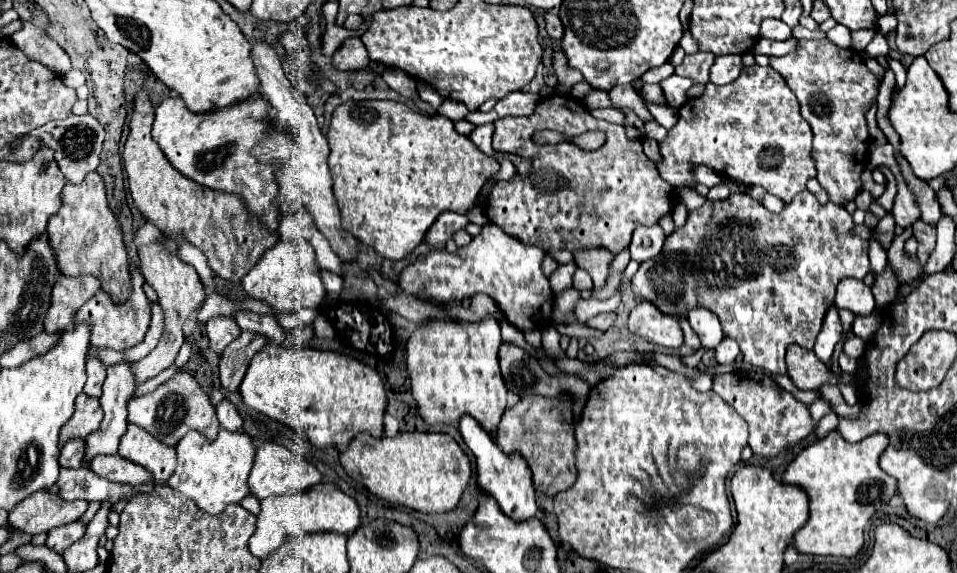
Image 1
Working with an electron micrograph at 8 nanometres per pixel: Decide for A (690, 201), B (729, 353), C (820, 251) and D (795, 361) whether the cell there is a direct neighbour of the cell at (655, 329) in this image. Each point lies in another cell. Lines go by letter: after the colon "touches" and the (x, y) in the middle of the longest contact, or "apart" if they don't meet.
A: apart
B: apart
C: touches (659, 308)
D: apart

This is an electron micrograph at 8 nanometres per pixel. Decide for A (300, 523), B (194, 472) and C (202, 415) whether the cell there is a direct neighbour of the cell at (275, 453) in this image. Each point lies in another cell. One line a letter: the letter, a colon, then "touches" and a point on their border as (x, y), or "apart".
A: touches (292, 493)
B: touches (249, 472)
C: apart

